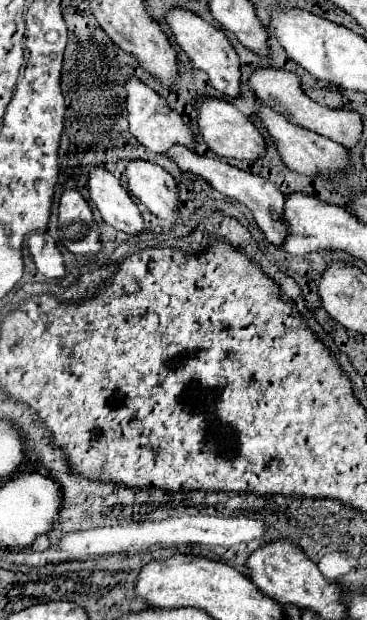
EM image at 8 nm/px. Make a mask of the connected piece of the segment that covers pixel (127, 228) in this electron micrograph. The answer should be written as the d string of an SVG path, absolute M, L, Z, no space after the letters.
M96 167L88 175L90 197L96 203L102 219L128 235L144 231L144 219L134 203L134 197L122 187L120 179L102 167Z

